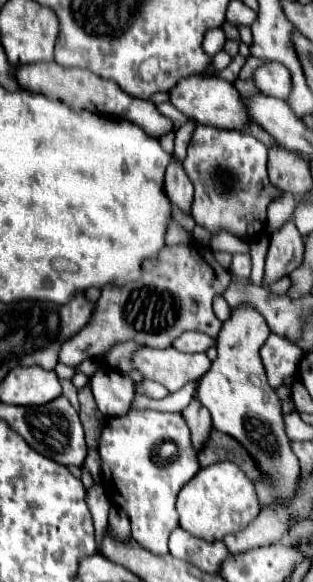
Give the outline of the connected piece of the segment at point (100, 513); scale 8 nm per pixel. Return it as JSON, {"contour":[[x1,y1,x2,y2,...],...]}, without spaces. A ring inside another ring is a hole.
{"contour":[[93,484,89,490,87,490,87,506,89,510,93,512,93,522,95,522,95,536,97,540,103,538,103,528,107,528,107,516,109,516,109,508,111,508,111,502,109,502,109,496,107,492,103,490,101,484]]}

